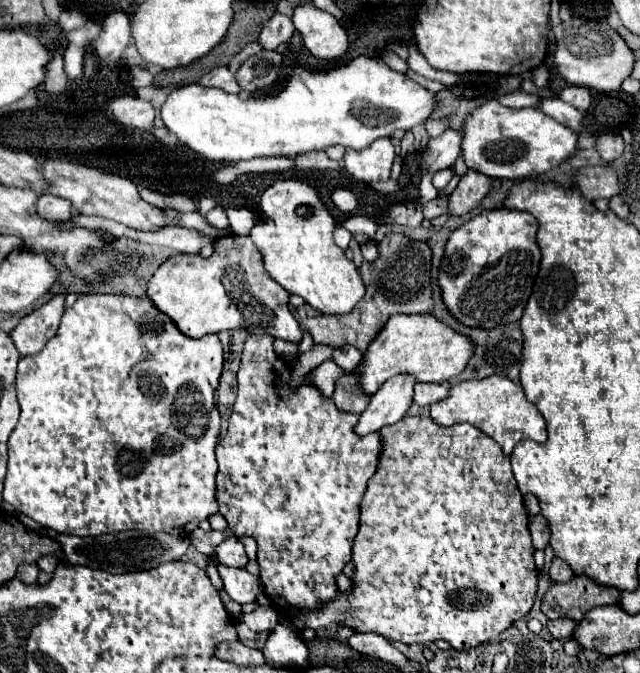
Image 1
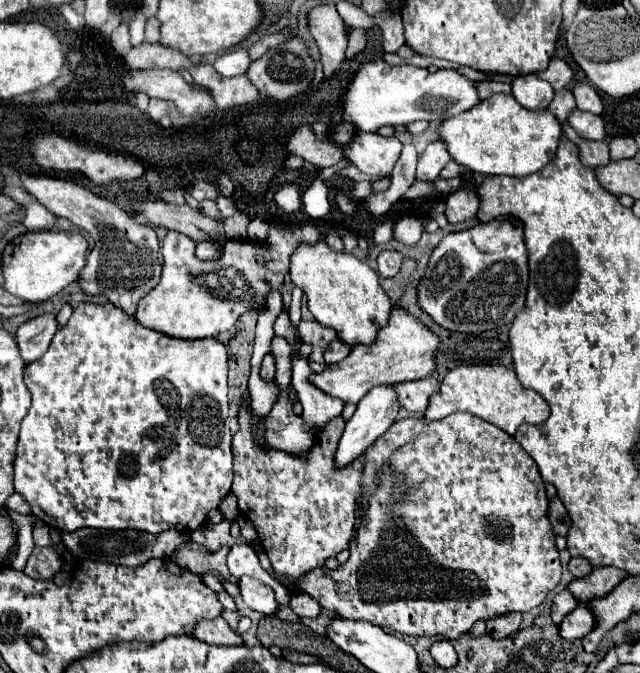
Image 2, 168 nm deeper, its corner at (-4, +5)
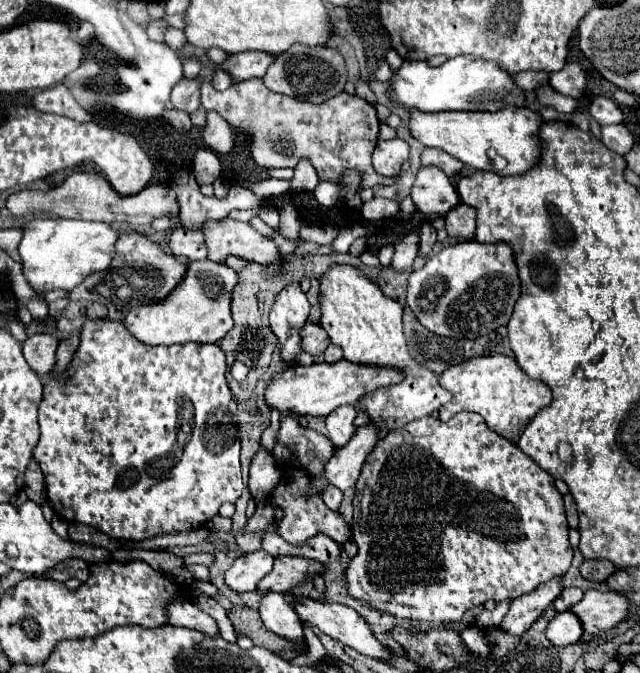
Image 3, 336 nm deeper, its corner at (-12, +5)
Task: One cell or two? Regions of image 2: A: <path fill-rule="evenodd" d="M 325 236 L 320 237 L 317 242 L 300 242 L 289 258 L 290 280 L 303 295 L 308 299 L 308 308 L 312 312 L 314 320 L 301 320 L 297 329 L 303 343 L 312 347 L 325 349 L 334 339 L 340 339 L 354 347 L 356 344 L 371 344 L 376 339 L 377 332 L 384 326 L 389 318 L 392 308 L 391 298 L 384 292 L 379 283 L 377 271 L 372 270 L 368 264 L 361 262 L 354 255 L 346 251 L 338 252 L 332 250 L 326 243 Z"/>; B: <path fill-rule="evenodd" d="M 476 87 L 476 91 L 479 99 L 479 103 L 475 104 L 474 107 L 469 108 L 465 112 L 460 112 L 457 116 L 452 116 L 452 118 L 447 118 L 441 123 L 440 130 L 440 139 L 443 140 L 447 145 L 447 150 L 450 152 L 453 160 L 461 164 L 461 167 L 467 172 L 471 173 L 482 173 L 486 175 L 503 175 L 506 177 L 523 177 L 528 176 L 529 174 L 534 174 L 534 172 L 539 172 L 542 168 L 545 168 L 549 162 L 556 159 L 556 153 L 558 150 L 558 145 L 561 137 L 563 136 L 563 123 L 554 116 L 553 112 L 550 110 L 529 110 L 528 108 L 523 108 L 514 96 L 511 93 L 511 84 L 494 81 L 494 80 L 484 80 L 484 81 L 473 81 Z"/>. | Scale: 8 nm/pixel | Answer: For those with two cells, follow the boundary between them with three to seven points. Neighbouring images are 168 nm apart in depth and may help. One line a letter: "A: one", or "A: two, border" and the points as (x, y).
A: two, border (314, 319), (331, 327), (335, 331), (337, 338)
B: two, border (510, 93), (497, 92), (481, 100)

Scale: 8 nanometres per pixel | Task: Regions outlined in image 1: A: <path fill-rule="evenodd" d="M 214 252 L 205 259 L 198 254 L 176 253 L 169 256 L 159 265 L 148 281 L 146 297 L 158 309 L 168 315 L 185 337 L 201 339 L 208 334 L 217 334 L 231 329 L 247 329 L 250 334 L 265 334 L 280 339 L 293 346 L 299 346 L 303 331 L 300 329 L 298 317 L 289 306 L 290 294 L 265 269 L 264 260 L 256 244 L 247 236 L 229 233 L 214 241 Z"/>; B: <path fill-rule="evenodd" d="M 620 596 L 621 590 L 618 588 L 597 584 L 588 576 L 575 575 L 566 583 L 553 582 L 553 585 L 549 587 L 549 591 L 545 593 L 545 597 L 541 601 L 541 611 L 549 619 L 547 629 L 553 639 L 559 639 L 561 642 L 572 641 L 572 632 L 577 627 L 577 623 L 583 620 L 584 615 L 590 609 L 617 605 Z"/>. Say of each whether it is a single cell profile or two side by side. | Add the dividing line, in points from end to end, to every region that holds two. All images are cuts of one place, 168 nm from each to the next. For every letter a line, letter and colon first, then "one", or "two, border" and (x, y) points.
A: one
B: two, border (549, 620), (566, 615), (576, 623)

